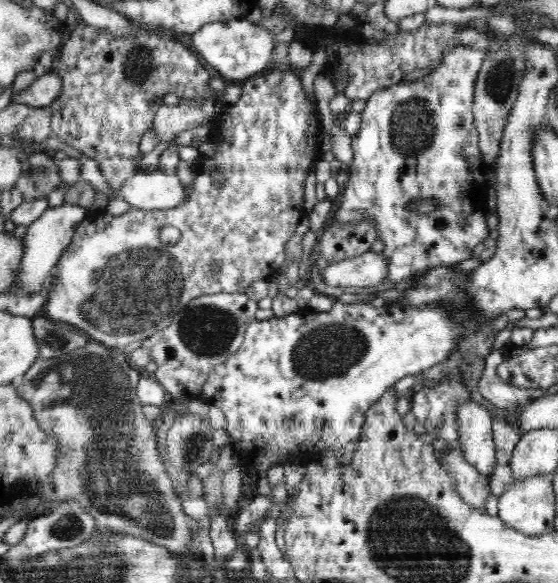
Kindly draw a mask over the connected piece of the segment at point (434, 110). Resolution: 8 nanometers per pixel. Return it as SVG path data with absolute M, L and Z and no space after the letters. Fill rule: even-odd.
M460 47L452 49L446 57L441 61L441 64L434 68L428 75L412 82L400 82L392 87L382 88L375 91L370 98L367 99L365 109L361 113L361 127L358 133L352 137L351 146L353 153L352 163L350 163L350 179L347 182L344 193L337 200L337 207L334 213L334 220L338 226L344 224L353 224L364 218L368 218L372 224L376 226L376 234L378 239L384 243L384 251L382 252L389 260L388 271L384 281L388 283L396 283L410 278L410 275L415 275L430 267L438 267L438 265L456 265L461 262L471 259L472 251L478 243L482 243L489 234L488 225L486 224L486 192L490 186L488 175L486 174L487 166L482 160L481 152L479 151L479 133L474 124L474 101L475 83L478 72L482 67L482 62L485 59L485 54L479 49L473 47ZM414 201L437 201L437 208L427 214L418 214L412 210L408 210L408 205Z

